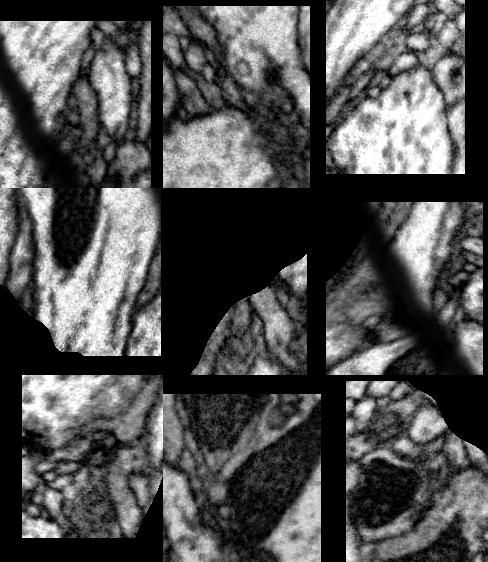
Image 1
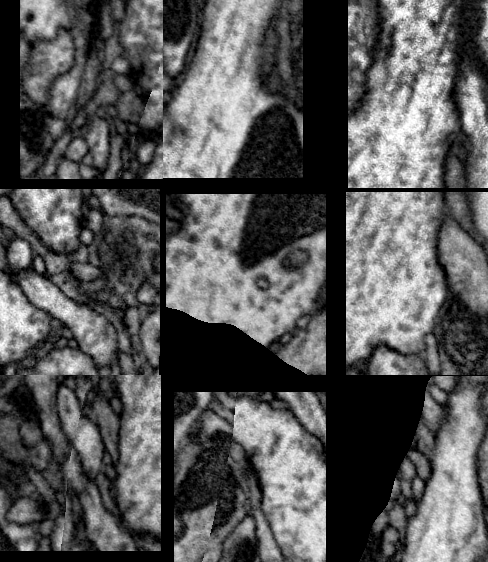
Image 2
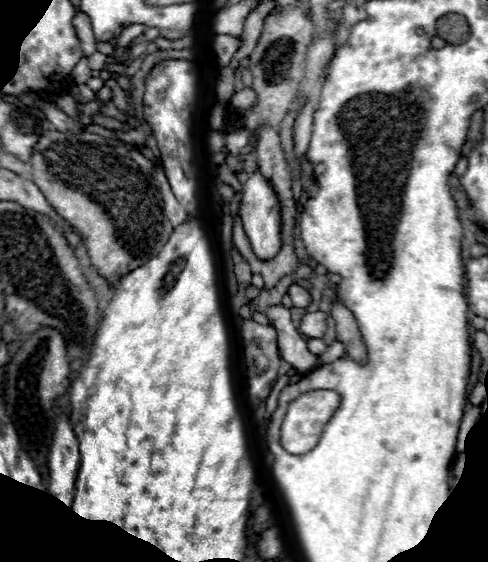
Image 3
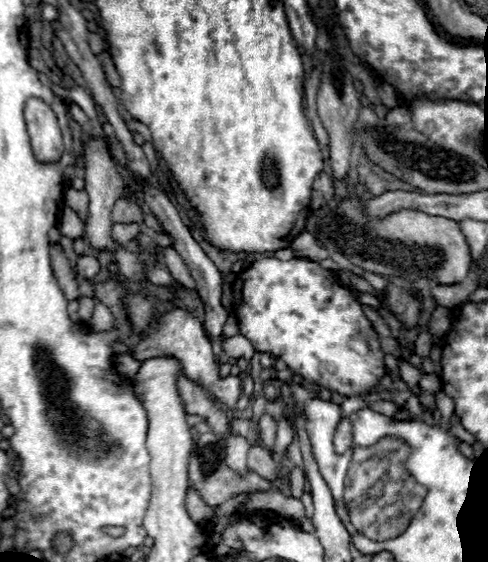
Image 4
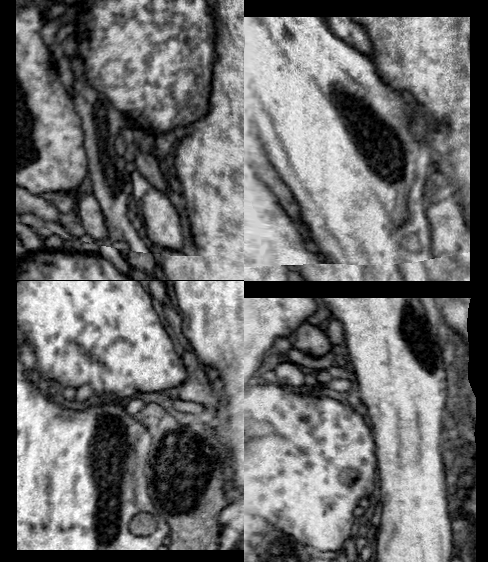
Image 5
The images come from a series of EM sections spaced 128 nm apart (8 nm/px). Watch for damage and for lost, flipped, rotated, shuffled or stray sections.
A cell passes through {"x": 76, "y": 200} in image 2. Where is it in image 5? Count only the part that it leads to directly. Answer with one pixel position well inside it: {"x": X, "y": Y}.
{"x": 307, "y": 338}

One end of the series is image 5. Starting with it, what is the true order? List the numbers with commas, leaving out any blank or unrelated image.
5, 1, 2, 3, 4

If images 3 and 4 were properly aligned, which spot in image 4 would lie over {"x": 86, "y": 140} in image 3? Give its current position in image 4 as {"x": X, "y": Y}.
{"x": 423, "y": 282}

